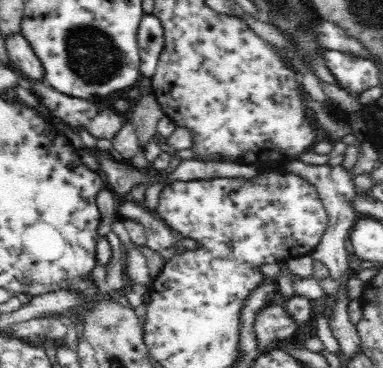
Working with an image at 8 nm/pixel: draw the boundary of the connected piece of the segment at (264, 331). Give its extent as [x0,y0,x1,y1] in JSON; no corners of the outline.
[254,299,298,350]

